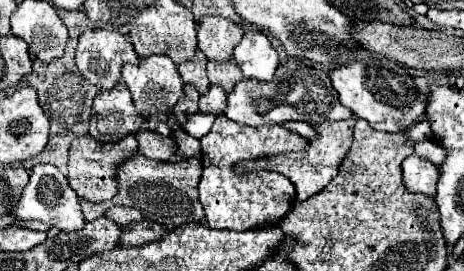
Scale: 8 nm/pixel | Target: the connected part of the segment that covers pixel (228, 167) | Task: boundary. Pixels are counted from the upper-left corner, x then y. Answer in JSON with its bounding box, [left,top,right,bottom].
[198,116,306,230]

